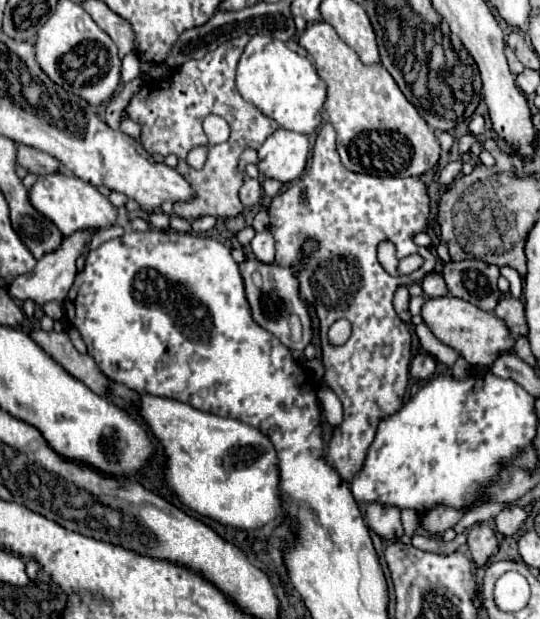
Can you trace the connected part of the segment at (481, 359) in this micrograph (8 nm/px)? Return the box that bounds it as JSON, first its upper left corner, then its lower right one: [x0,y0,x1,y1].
[420,295,514,367]

